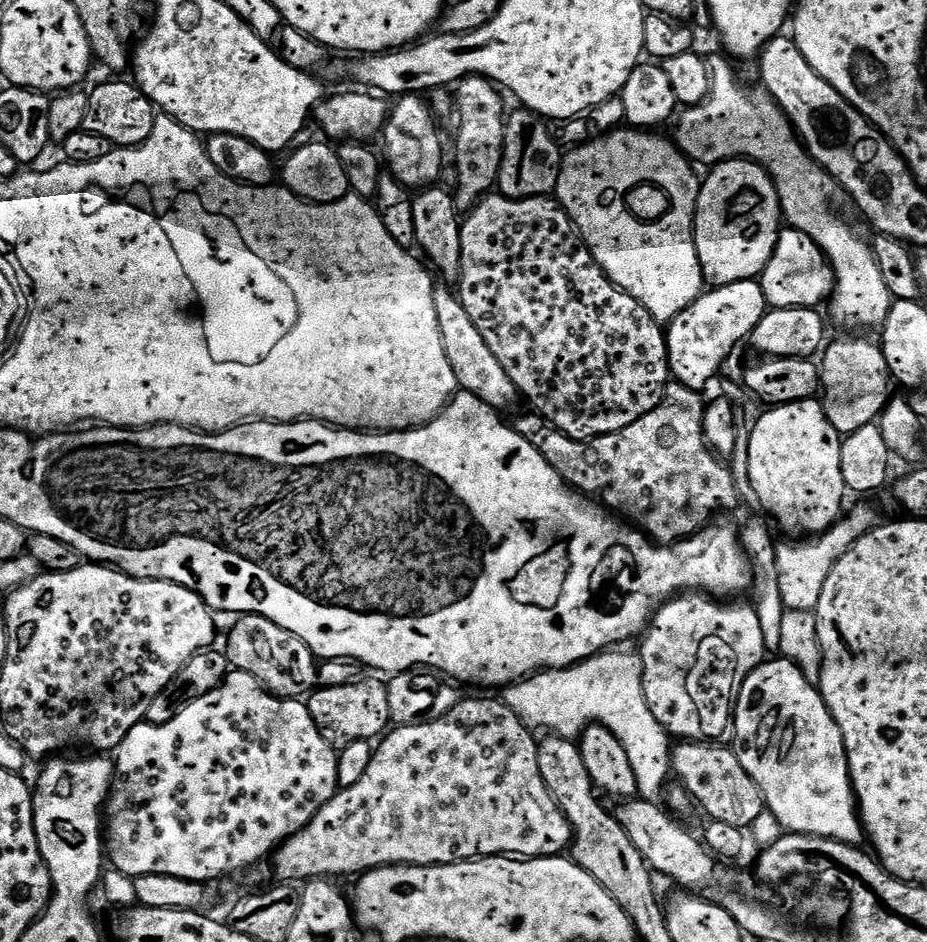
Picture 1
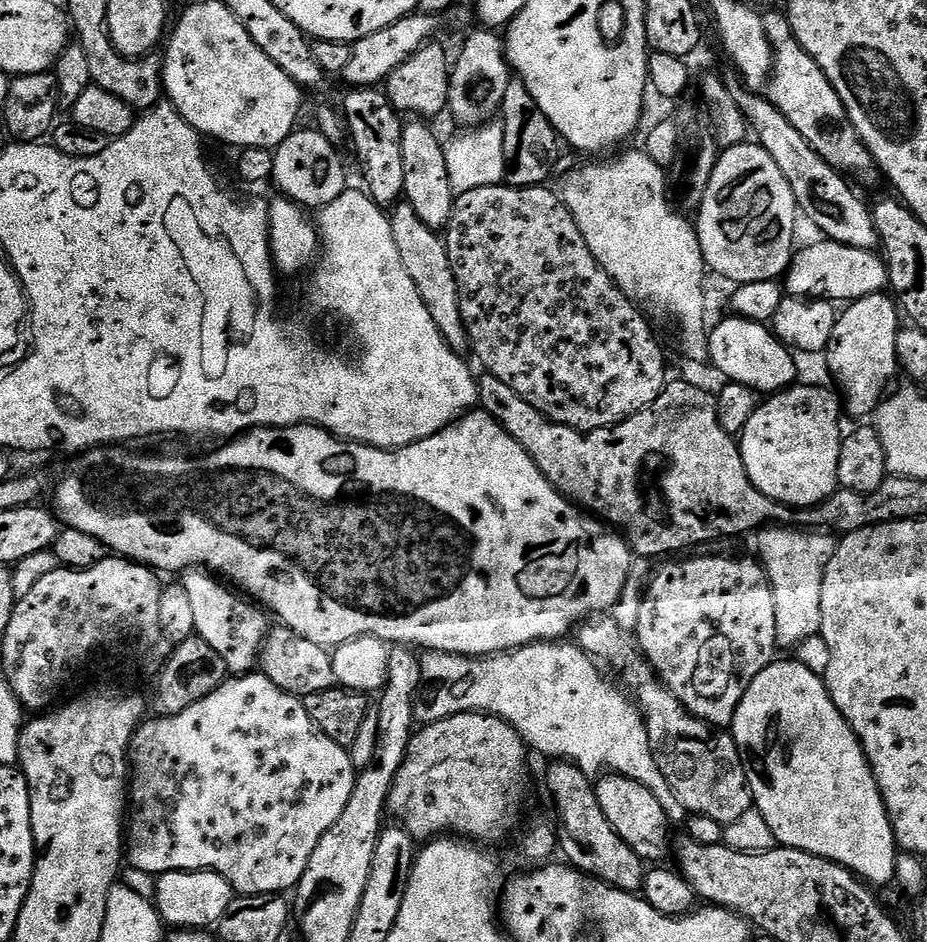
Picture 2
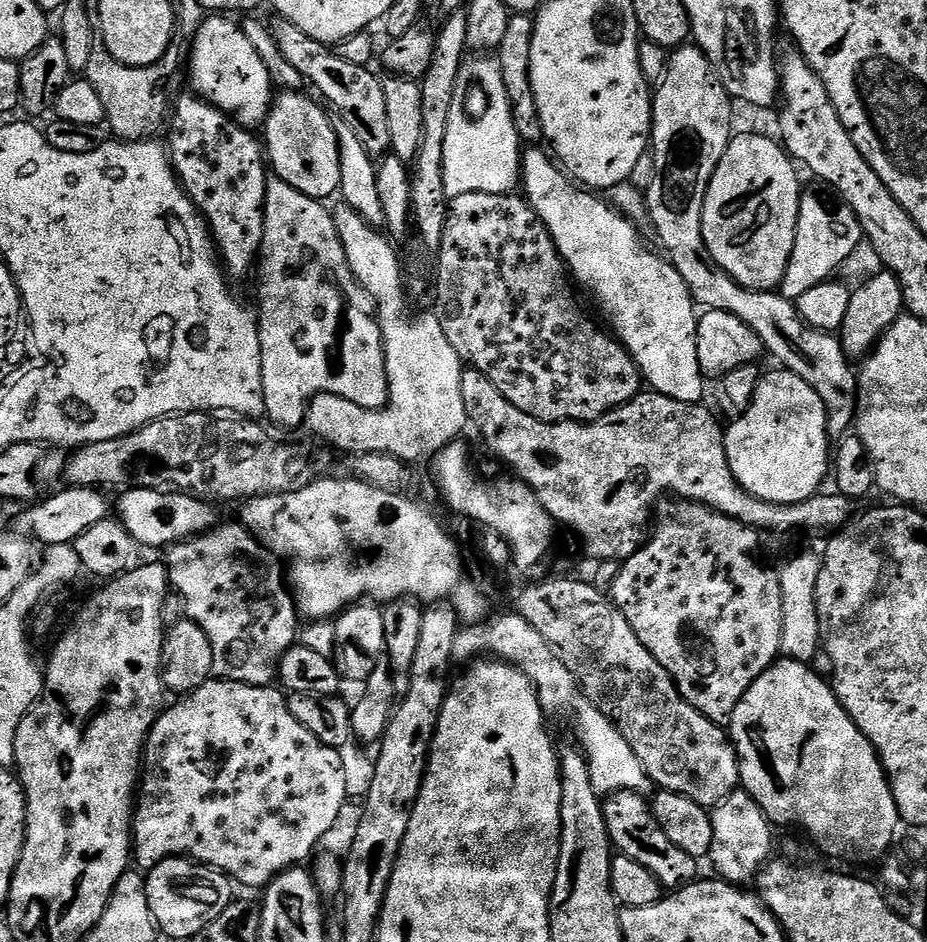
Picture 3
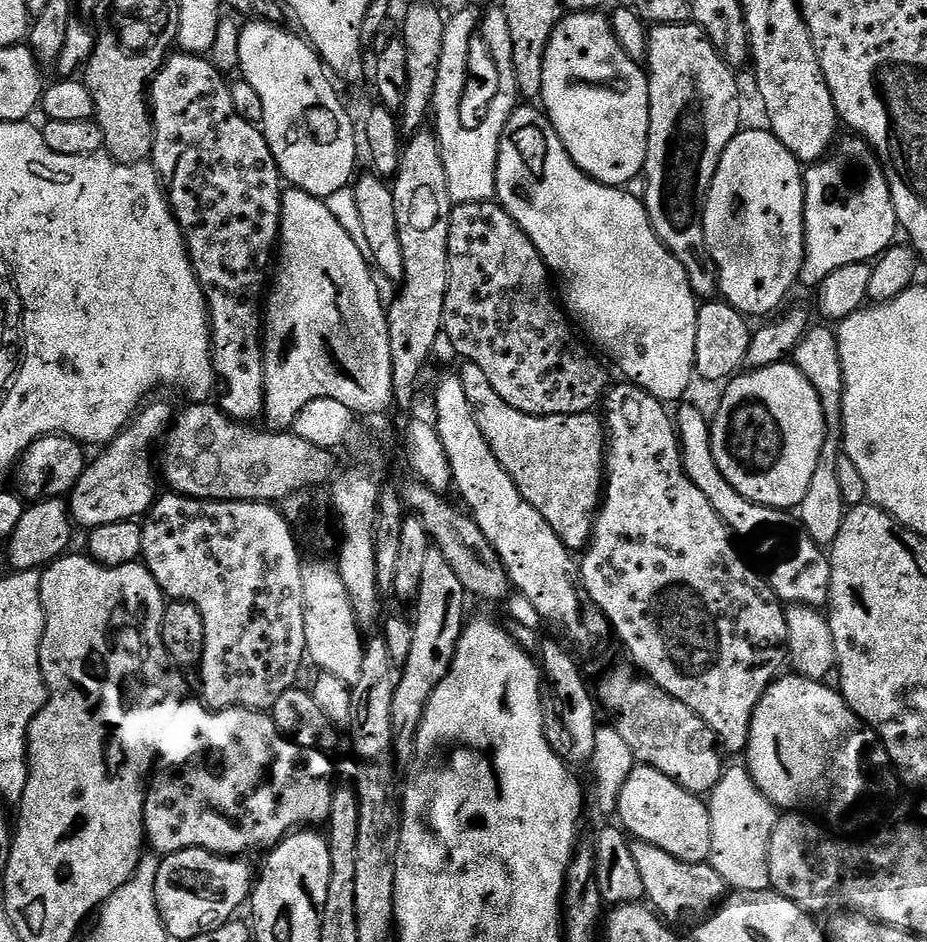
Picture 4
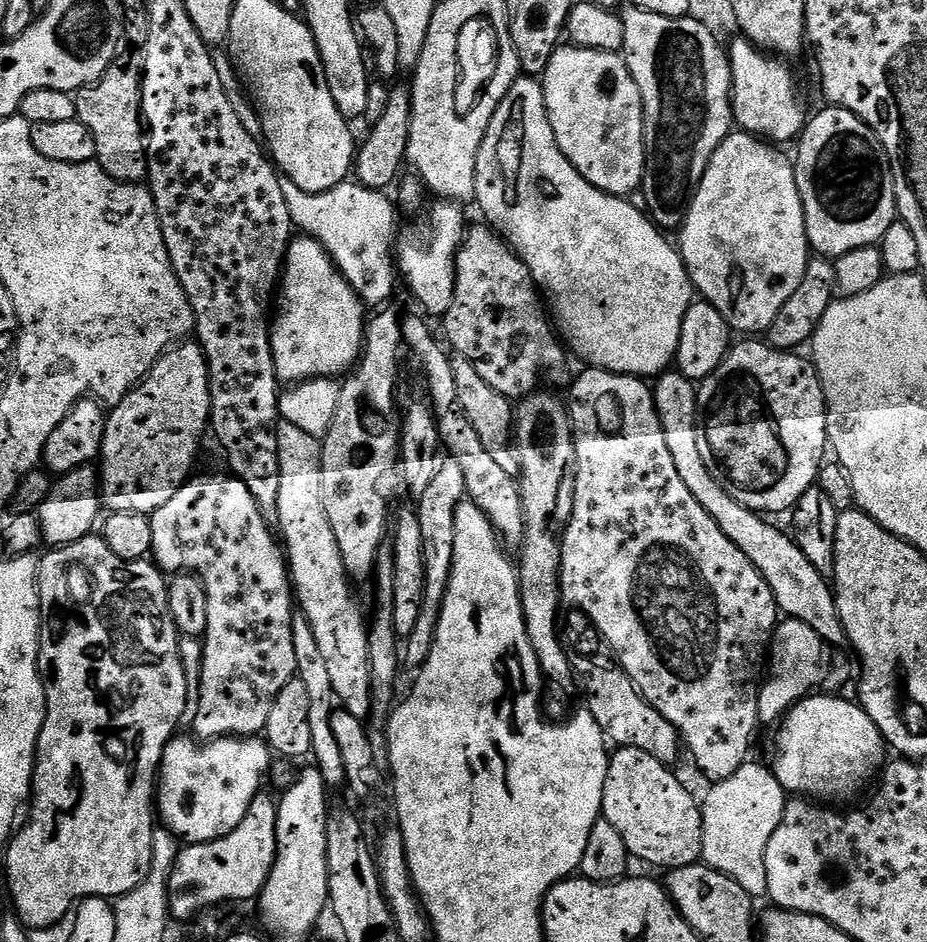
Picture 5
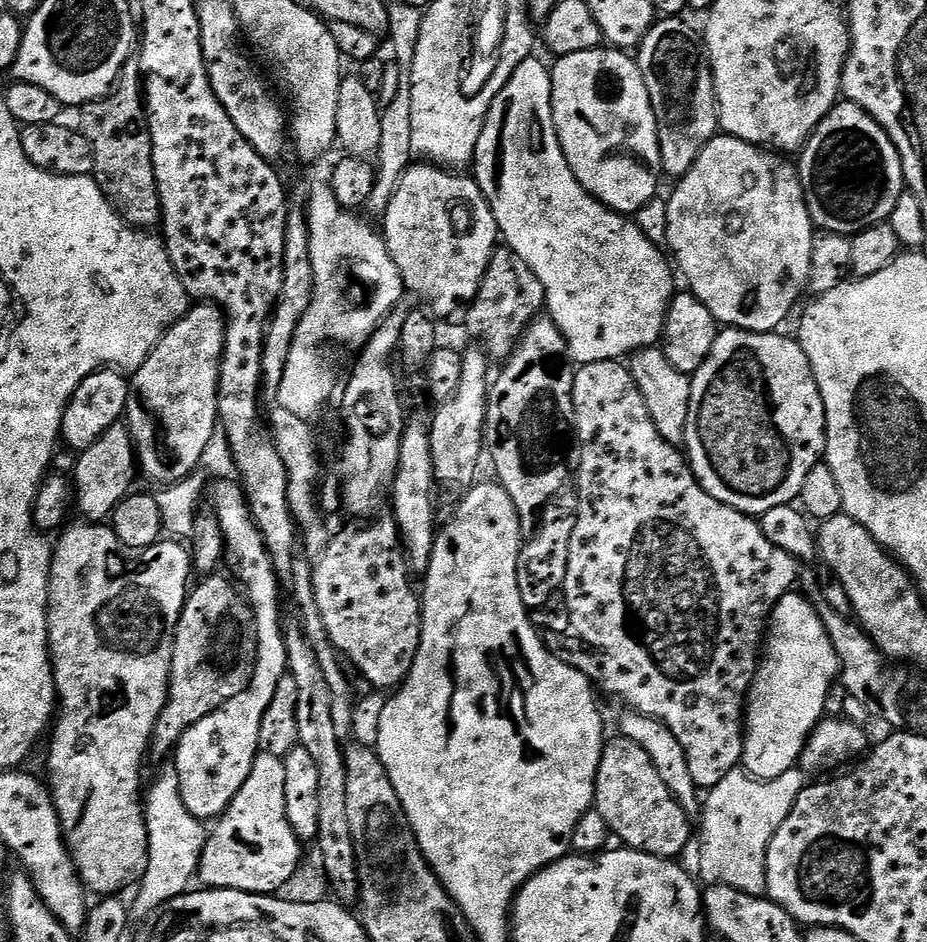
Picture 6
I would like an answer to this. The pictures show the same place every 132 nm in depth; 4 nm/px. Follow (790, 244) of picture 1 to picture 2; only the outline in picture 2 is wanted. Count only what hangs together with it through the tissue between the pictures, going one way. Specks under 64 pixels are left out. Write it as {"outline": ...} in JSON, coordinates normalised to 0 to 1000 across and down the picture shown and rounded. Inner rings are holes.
{"outline":[[[888,254],[855,271],[854,279],[846,293],[847,309],[867,317],[894,317],[899,321],[918,321],[959,307],[959,291],[955,275],[943,265],[927,265]]]}

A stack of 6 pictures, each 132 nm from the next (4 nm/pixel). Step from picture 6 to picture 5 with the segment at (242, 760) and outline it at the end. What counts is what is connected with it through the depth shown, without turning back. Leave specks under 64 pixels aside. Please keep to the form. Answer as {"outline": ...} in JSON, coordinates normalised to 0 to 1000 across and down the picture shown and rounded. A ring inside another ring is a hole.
{"outline":[[[216,505],[204,508],[179,533],[165,544],[163,593],[169,603],[181,609],[206,607],[216,613],[227,643],[224,670],[218,676],[220,702],[217,703],[217,745],[209,777],[217,787],[236,786],[239,781],[271,781],[284,778],[287,762],[296,751],[300,732],[319,718],[317,699],[317,623],[312,615],[312,601],[303,574],[285,551],[274,524],[257,506]]]}

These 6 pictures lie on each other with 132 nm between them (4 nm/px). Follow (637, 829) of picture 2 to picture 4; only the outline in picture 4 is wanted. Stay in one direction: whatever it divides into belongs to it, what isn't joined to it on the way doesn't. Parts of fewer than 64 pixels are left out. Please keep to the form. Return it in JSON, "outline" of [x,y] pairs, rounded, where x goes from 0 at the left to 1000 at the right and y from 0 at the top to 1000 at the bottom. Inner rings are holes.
{"outline":[[[691,892],[681,893],[680,907],[684,907],[684,916],[688,919],[688,928],[693,928],[695,955],[722,982],[734,983],[729,981],[742,980],[745,982],[748,979],[754,979],[782,954],[783,939],[779,928],[775,928],[775,924],[770,924],[768,918],[763,915],[757,917],[741,917],[731,911],[727,911],[727,907],[718,907],[718,902],[710,902],[710,898],[701,898],[701,894],[693,894]]]}

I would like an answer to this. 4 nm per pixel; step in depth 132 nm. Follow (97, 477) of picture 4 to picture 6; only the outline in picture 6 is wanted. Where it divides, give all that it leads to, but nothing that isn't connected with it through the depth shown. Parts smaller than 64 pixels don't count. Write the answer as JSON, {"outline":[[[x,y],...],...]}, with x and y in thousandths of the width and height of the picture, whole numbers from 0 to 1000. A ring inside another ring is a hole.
{"outline":[[[223,321],[213,322],[204,326],[204,329],[195,340],[190,343],[174,361],[170,367],[157,380],[157,384],[146,395],[141,396],[138,409],[138,432],[136,434],[136,453],[142,462],[142,470],[147,472],[147,487],[152,502],[155,501],[164,510],[169,510],[173,516],[180,516],[198,510],[207,501],[217,496],[216,487],[220,484],[220,479],[224,476],[224,470],[229,467],[229,462],[235,459],[235,447],[237,436],[235,435],[235,397],[237,396],[237,385],[239,384],[239,372],[242,370],[242,333],[238,328],[231,323]]]}

